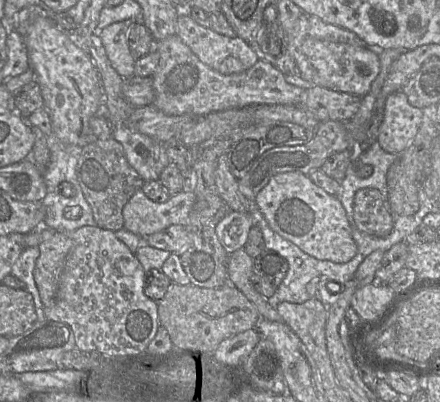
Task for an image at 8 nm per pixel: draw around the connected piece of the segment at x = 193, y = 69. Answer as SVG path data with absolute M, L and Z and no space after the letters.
M176 34L154 42L153 50L158 52L159 62L151 76L155 93L152 104L168 116L205 116L251 105L299 105L305 91L289 84L281 71L260 59L243 72L221 74L201 62Z

